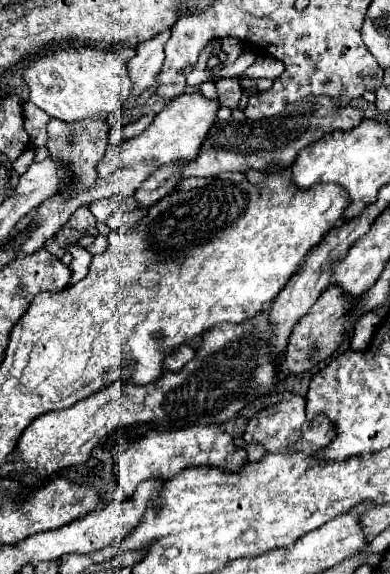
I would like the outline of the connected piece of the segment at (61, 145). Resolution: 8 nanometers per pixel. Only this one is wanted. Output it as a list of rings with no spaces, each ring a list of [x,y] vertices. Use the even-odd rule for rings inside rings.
[[[50,119],[48,123],[48,149],[52,159],[62,159],[68,163],[70,175],[74,175],[74,181],[64,189],[62,193],[70,191],[84,191],[88,185],[92,185],[98,177],[94,171],[98,159],[102,159],[106,147],[108,147],[108,131],[110,125],[106,119],[82,119],[82,123],[62,123],[60,119]]]

